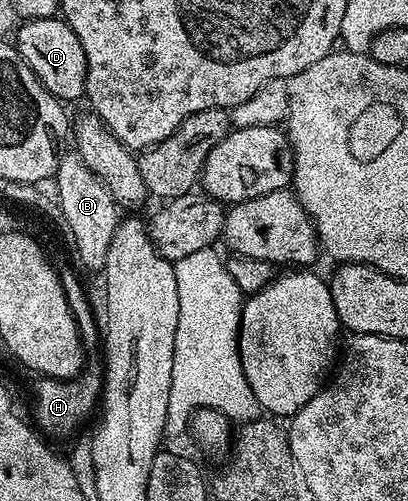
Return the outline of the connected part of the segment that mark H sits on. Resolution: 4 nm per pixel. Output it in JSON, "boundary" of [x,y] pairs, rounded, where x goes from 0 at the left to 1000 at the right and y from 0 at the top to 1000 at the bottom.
{"boundary":[[[140,519],[142,559],[157,577],[167,617],[186,641],[191,673],[208,703],[199,741],[172,756],[130,756],[115,749],[86,754],[83,782],[74,788],[74,828],[81,850],[110,870],[157,872],[181,862],[221,826],[233,826],[250,792],[250,770],[260,764],[255,723],[255,677],[245,667],[245,637],[230,631],[230,613],[211,591],[211,573],[196,551],[181,543],[184,527],[167,519]]]}

